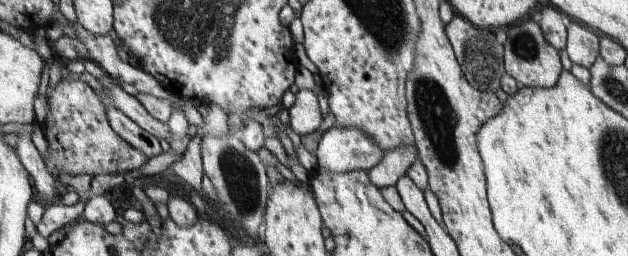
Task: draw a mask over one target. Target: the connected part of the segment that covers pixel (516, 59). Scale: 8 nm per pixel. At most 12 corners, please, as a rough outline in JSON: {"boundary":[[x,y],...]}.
{"boundary":[[540,24],[507,26],[504,69],[523,87],[552,87],[563,67]]}

